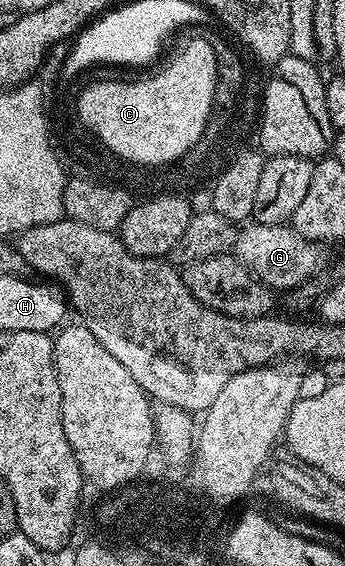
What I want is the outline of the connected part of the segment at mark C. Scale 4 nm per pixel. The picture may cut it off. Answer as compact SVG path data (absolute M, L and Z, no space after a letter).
M205 37L194 38L174 59L167 70L154 74L151 78L138 78L131 86L90 86L78 98L78 118L96 136L99 143L109 140L110 146L121 153L137 158L164 160L173 154L182 154L190 141L198 138L198 130L209 126L215 113L214 93L220 87L216 52Z

